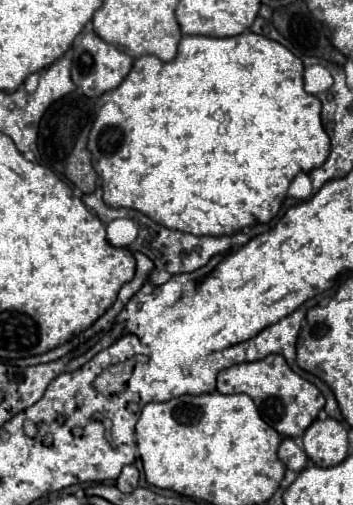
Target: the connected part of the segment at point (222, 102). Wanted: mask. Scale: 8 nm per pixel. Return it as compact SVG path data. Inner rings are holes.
M243 32L233 38L209 38L209 36L183 36L179 52L173 62L161 62L157 56L141 56L135 60L129 76L115 90L105 92L97 102L95 122L89 134L89 152L93 156L93 168L103 180L103 200L113 208L133 208L149 216L153 222L195 234L195 236L229 236L243 226L267 224L287 194L291 180L313 168L319 168L329 156L329 136L321 124L321 102L303 90L303 64L285 46L265 36Z

